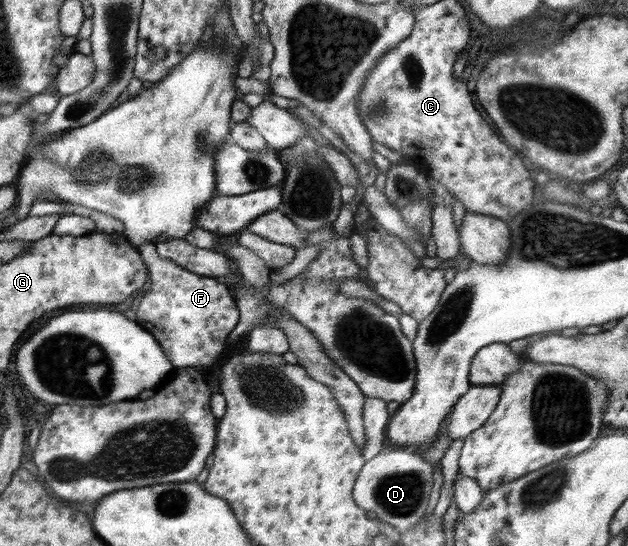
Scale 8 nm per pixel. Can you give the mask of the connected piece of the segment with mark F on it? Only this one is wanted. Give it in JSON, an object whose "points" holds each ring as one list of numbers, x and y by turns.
{"points":[[152,242,144,243,139,253,150,276,150,292,140,301,136,317,140,325,153,333,173,367,212,367,221,362,230,349,228,334,239,322,239,309,232,291,215,278,196,275,160,258]]}

